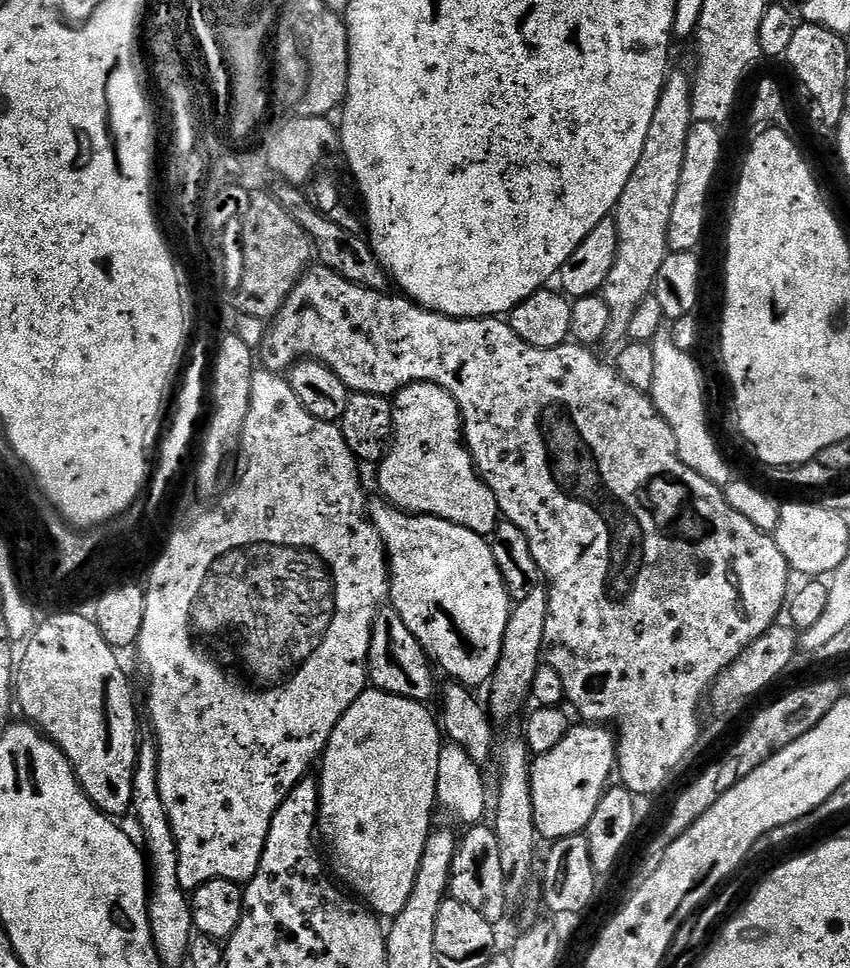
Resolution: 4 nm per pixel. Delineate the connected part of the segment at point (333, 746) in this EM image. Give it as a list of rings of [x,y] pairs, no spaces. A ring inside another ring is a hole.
[[[369,687],[354,706],[342,714],[322,753],[324,769],[318,775],[319,831],[323,839],[324,836],[328,839],[332,860],[341,878],[349,884],[347,887],[381,917],[395,918],[410,901],[428,836],[434,829],[432,811],[438,808],[436,787],[442,728],[428,707],[427,703],[408,696],[396,696],[393,692]]]

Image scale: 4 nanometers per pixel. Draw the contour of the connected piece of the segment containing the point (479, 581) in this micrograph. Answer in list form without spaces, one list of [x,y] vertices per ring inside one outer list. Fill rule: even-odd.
[[[403,510],[393,511],[393,516],[385,524],[382,524],[382,531],[386,537],[387,547],[390,549],[390,604],[396,609],[396,613],[406,622],[406,626],[415,633],[421,646],[429,657],[448,675],[455,683],[464,685],[465,688],[479,689],[479,684],[487,685],[496,673],[498,658],[502,654],[502,638],[506,638],[506,622],[512,613],[513,599],[508,594],[508,587],[498,570],[498,562],[492,553],[492,545],[487,539],[474,530],[466,530],[466,526],[458,526],[454,522],[446,522],[437,516],[421,516],[409,514]]]

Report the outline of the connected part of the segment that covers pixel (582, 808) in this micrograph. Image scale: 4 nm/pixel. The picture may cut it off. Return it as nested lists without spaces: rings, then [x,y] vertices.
[[[596,722],[569,727],[566,738],[546,754],[532,761],[532,797],[536,831],[548,842],[579,836],[587,829],[598,802],[604,797],[616,768],[617,737]]]

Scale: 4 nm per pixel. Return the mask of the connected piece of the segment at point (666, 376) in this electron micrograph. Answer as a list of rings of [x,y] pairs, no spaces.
[[[661,334],[651,341],[654,350],[654,382],[651,398],[656,409],[666,418],[670,430],[674,430],[676,454],[690,470],[702,474],[715,484],[726,486],[734,478],[734,472],[728,469],[712,432],[708,429],[708,408],[704,405],[704,376],[696,365],[695,355],[684,352],[672,340],[671,335]]]

